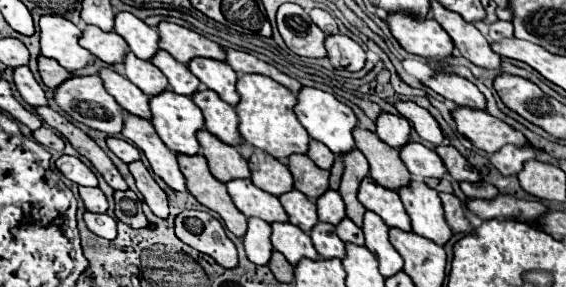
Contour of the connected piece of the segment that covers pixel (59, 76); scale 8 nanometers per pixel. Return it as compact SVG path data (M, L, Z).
M39 55L39 57L37 57L37 65L39 65L41 79L43 79L43 83L45 83L49 89L55 89L61 81L65 81L65 77L71 77L71 73L69 73L67 69L63 69L61 65L57 65L57 61L53 61L53 59L49 59L49 57Z

